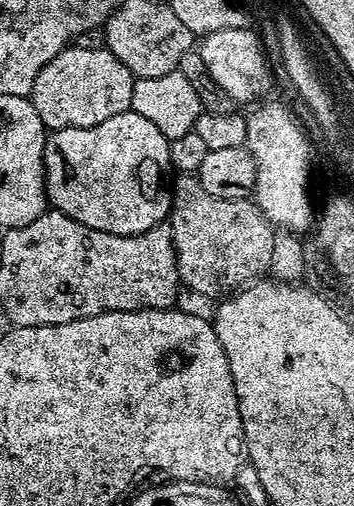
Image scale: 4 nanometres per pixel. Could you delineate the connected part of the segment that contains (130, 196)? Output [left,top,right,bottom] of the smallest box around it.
[43,109,171,235]

